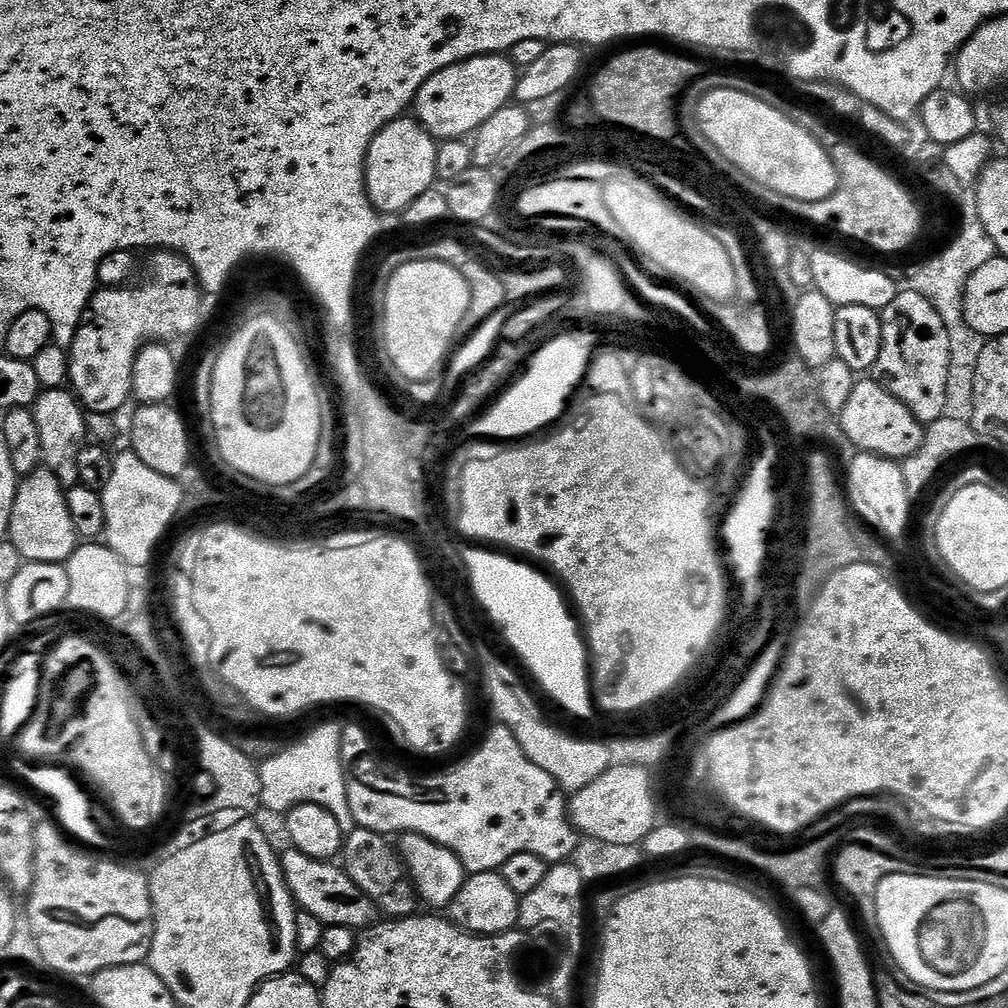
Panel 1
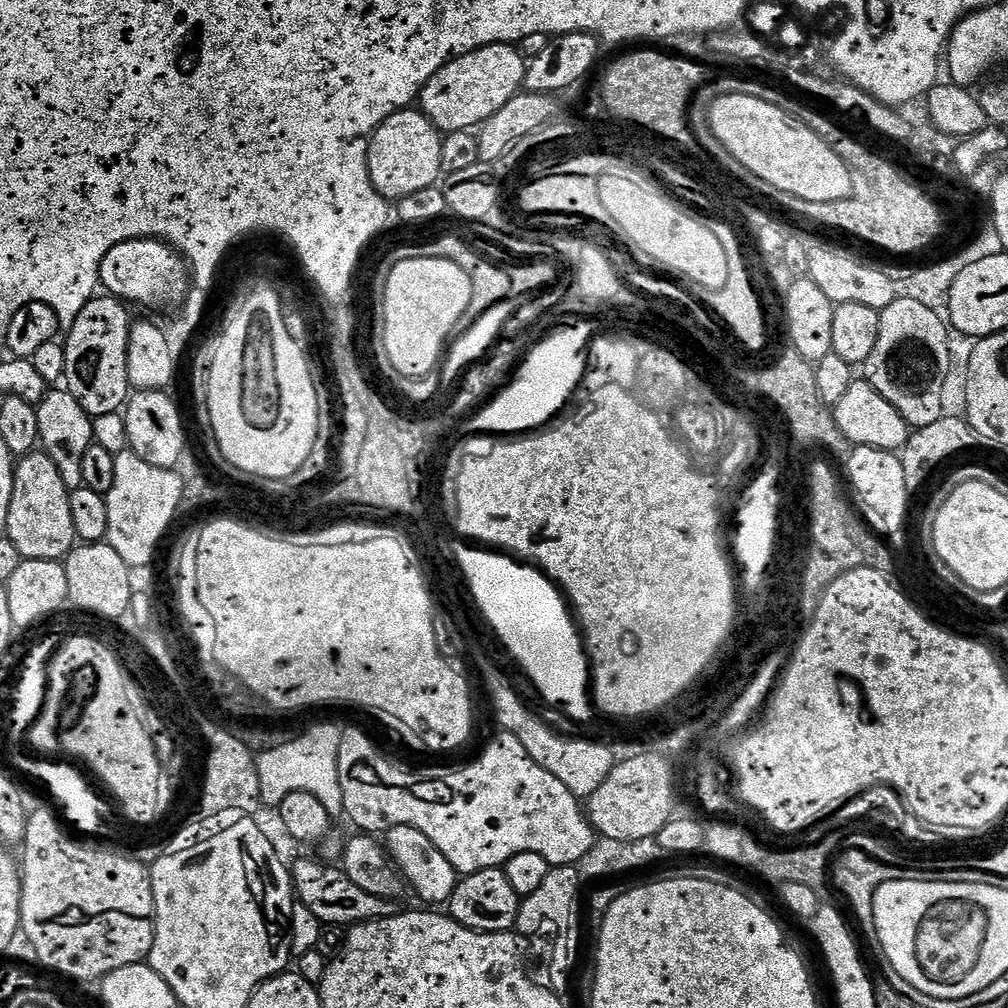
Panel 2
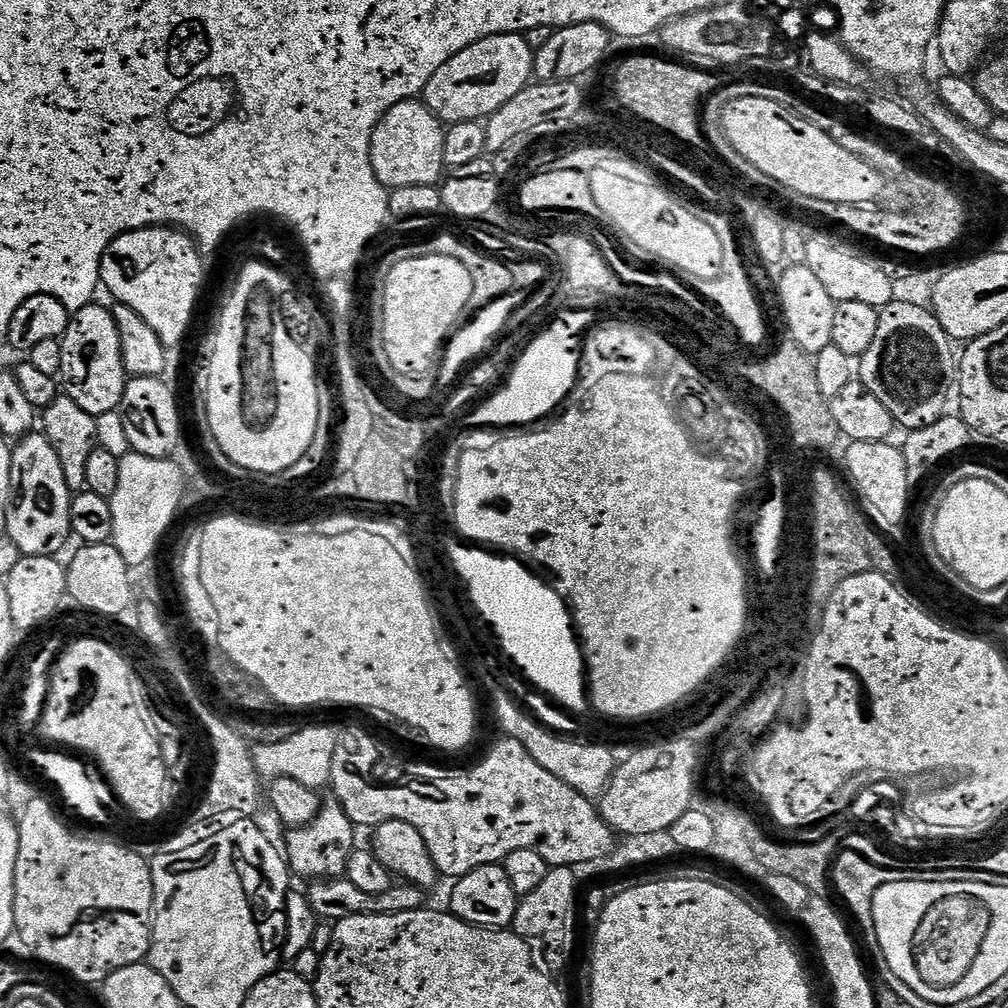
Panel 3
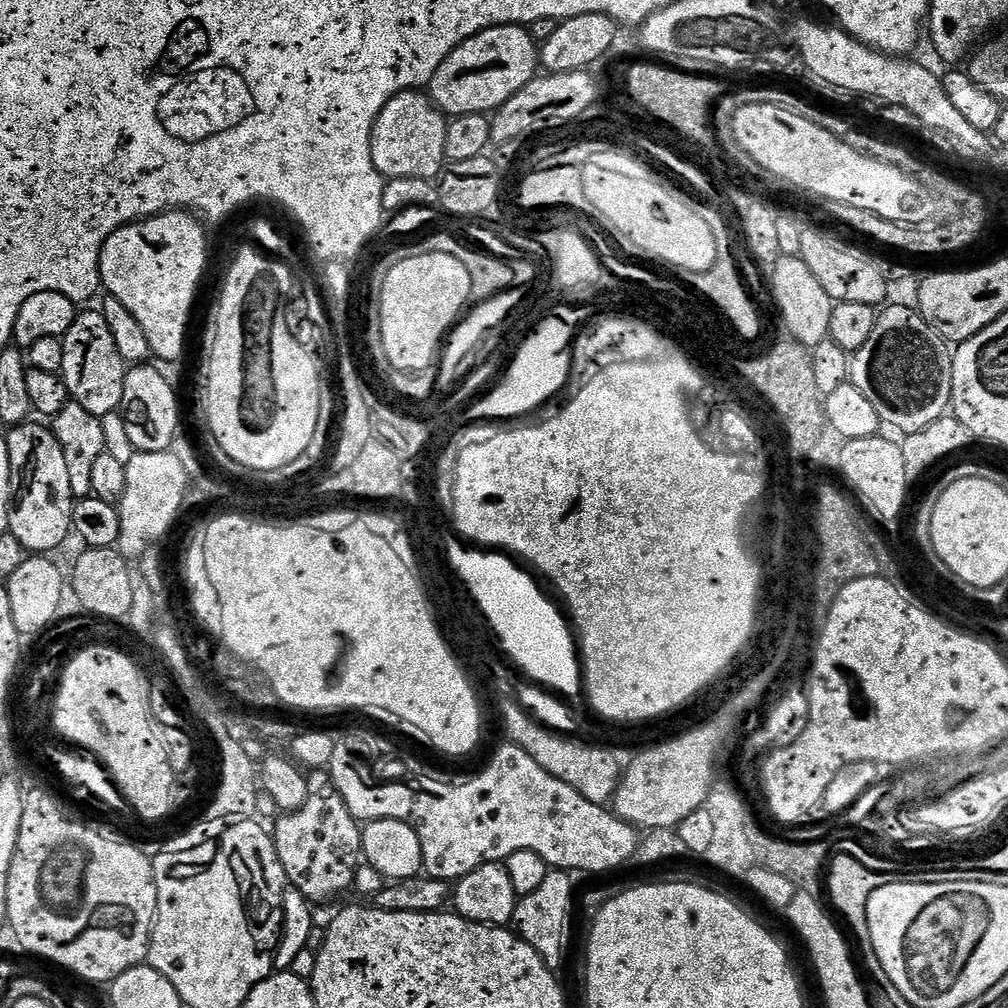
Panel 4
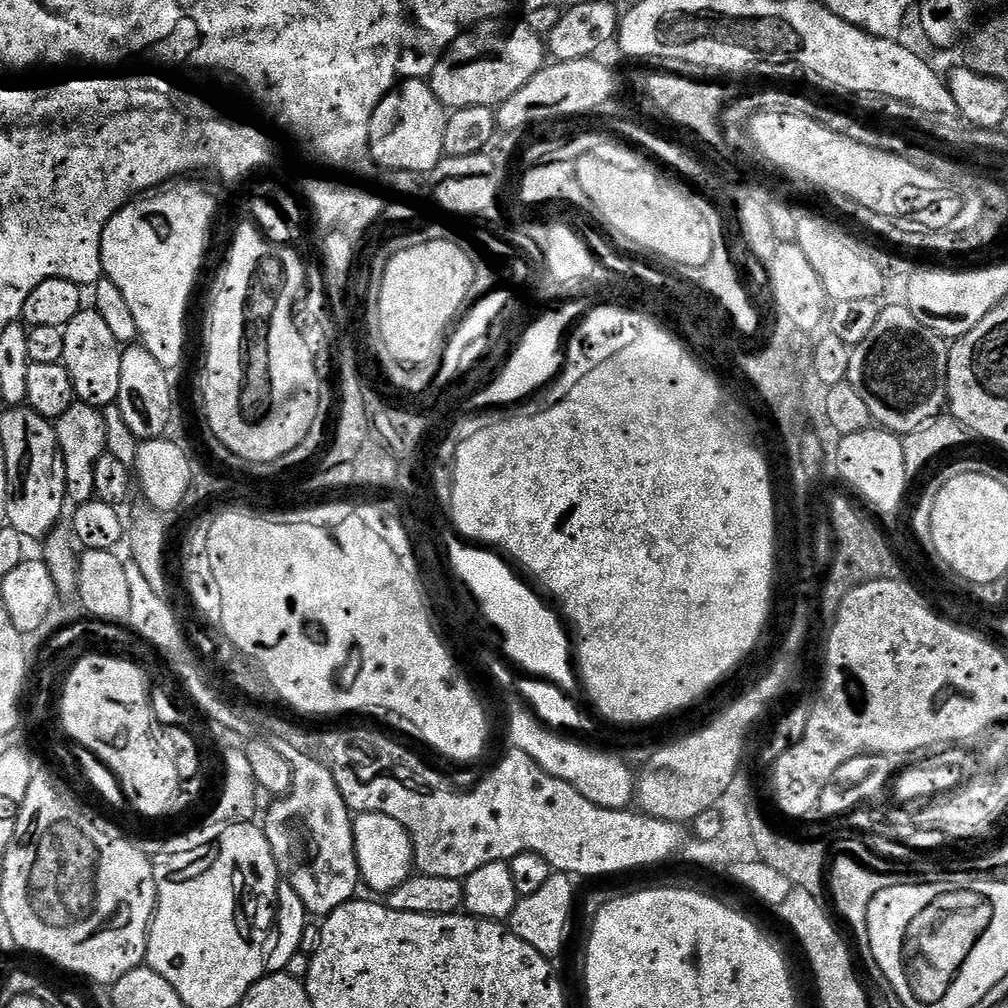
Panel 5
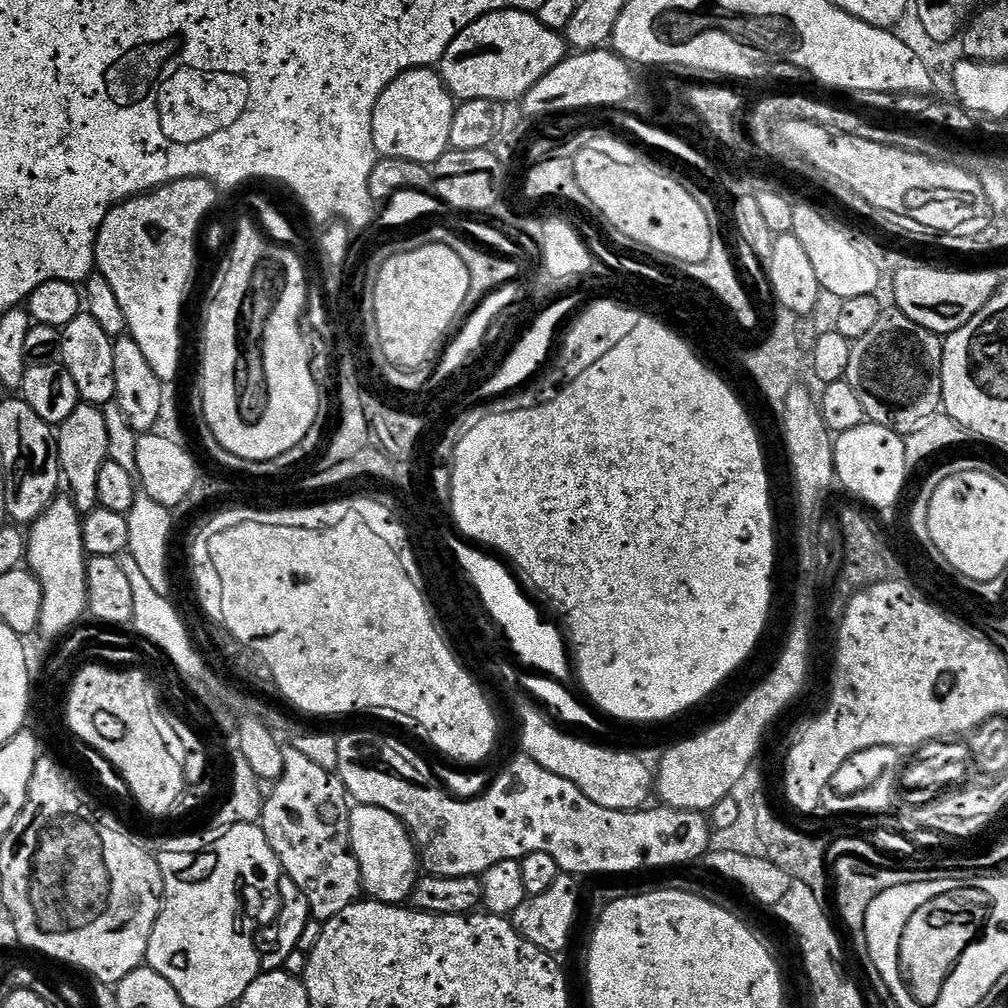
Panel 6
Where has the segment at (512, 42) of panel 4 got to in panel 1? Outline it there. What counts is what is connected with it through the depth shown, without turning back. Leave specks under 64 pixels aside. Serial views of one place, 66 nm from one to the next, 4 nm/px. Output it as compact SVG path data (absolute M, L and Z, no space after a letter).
M504 54L475 56L460 64L446 66L442 70L438 70L438 74L434 74L418 90L414 101L415 119L419 120L423 128L431 136L436 137L437 141L463 140L471 137L480 129L482 122L486 122L486 118L491 118L494 114L498 114L498 110L509 107L510 101L516 94L517 79L516 65Z

